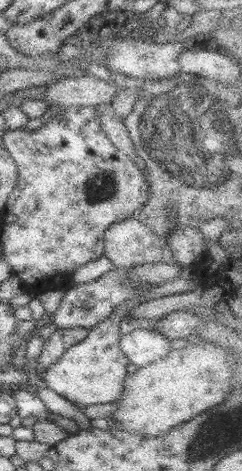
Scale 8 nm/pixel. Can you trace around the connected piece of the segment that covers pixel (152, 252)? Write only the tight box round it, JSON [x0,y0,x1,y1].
[103,217,177,270]

